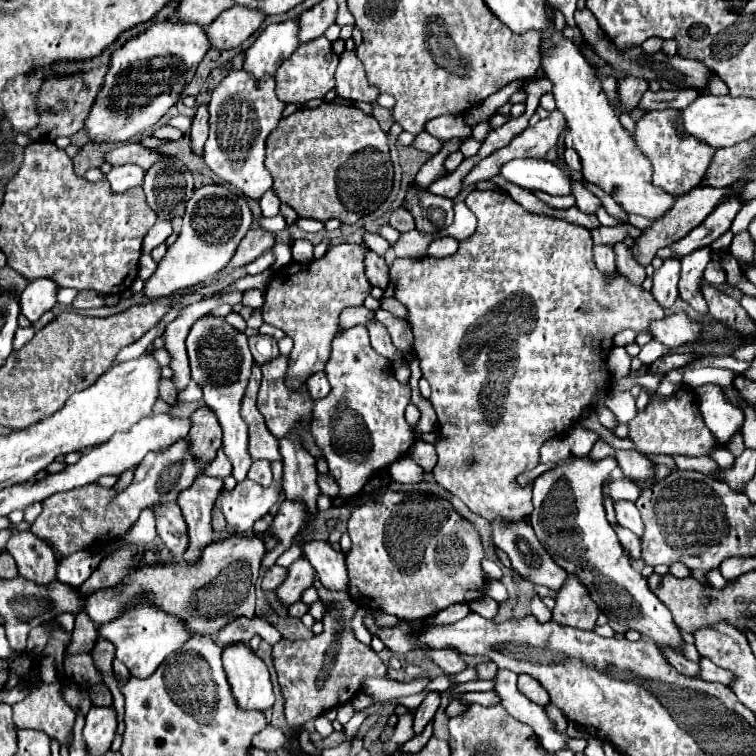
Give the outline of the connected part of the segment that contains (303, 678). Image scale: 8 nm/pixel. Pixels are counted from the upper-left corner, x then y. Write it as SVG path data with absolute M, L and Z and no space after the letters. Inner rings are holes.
M318 578L314 588L318 590L320 600L330 606L322 618L324 632L312 636L312 640L296 640L294 644L280 640L272 648L274 668L284 696L284 716L292 728L304 726L304 722L318 718L328 708L350 702L362 690L362 682L368 676L382 678L388 674L388 666L378 658L378 654L370 646L358 642L352 632L350 620L354 618L358 606L350 600L348 592L328 590L320 584Z

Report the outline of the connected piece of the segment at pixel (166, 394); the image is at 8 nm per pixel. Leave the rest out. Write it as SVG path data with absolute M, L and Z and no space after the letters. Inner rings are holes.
M162 378L160 380L160 397L170 406L178 402L178 391L170 379Z

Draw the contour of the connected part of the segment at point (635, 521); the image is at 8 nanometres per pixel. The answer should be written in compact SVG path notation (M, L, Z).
M616 502L614 504L614 510L616 510L616 516L618 516L618 524L632 530L638 538L642 538L644 534L644 524L642 524L642 518L640 518L640 512L638 508L634 506L634 502Z

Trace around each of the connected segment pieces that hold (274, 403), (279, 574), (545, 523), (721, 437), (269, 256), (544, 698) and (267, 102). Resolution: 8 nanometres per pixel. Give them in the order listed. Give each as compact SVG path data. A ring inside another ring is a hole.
M278 356L270 362L264 364L264 384L260 386L260 398L258 398L258 410L260 414L264 414L266 418L266 426L272 432L272 436L276 436L278 440L284 438L288 432L292 432L292 428L300 428L302 424L306 424L304 428L304 436L302 436L302 444L306 448L308 454L312 454L316 460L324 458L324 454L320 452L320 448L316 448L316 442L310 434L310 422L312 422L312 398L308 396L308 386L304 384L304 388L298 390L290 390L284 384L286 378L286 370L288 370L288 356Z
M272 566L270 570L266 570L266 574L264 574L264 578L262 578L262 590L276 590L282 582L284 582L284 578L286 578L286 568L282 568L282 566Z
M584 456L570 458L566 464L556 466L554 470L548 470L536 478L530 526L556 564L560 564L568 574L578 576L608 620L616 620L632 630L638 630L644 638L650 638L656 644L678 650L682 636L672 620L670 610L650 592L646 578L636 568L632 568L614 528L606 520L602 482L612 474L614 468L618 468L614 456L608 456L600 462Z
M704 384L700 388L694 388L694 396L704 424L712 432L716 444L726 446L732 434L738 432L744 422L742 410L728 404L724 392L716 384Z
M264 252L264 256L260 256L260 258L256 258L252 264L248 264L246 270L248 270L248 274L260 274L260 272L268 270L274 262L276 262L274 252Z
M520 674L520 676L518 676L518 690L520 690L522 694L526 694L532 702L540 704L540 706L550 704L548 692L544 692L544 688L540 688L540 682L538 682L538 680L534 680L534 678L526 676L526 674Z
M232 70L214 90L208 104L210 138L204 148L204 162L224 182L236 186L246 198L260 200L272 188L270 172L264 168L264 142L278 126L284 102L274 92L274 78L254 78L244 70Z

